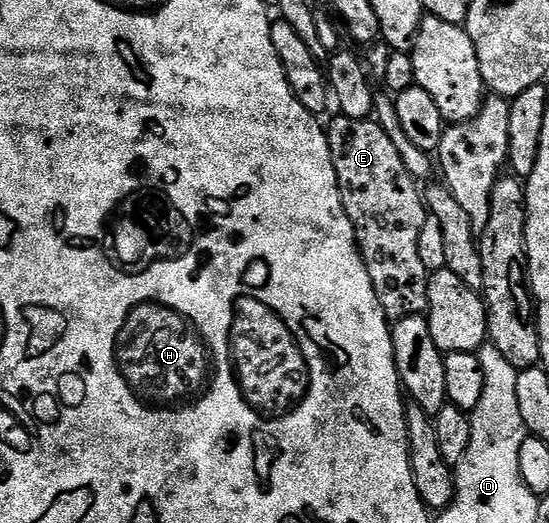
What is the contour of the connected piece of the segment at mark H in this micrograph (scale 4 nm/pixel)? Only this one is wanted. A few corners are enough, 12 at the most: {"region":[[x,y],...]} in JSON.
{"region":[[162,298],[133,306],[117,365],[158,408],[207,396],[217,350]]}

